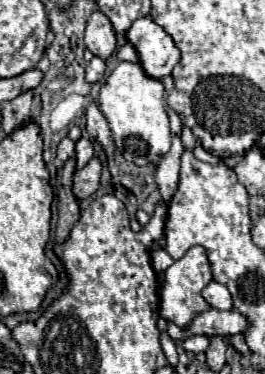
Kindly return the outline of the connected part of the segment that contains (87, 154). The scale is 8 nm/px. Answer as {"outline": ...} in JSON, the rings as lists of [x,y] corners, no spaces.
{"outline":[[[82,137],[78,143],[76,143],[76,167],[82,169],[86,167],[86,163],[94,157],[94,147],[92,147],[92,141]]]}

